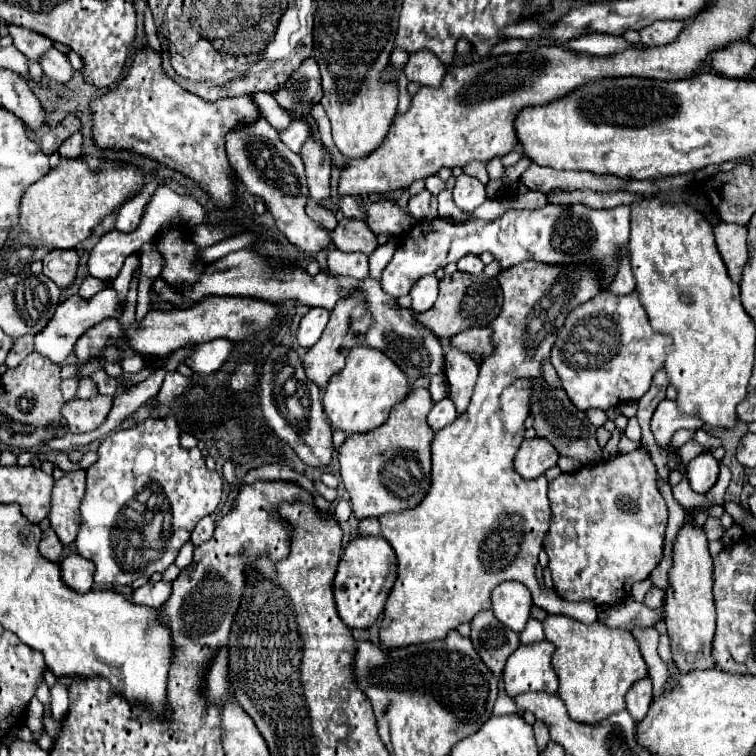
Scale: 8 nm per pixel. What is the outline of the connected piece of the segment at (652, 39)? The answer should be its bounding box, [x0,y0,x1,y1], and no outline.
[639,20,687,46]

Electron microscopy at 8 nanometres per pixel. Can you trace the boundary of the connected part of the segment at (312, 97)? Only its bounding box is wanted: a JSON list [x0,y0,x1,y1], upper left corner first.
[271,58,323,118]

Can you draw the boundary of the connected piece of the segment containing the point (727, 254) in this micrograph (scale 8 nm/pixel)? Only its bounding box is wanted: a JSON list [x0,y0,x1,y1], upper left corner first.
[715,222,749,282]

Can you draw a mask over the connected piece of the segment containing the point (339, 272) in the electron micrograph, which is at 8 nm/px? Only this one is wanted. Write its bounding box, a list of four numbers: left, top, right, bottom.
[327,250,369,280]

